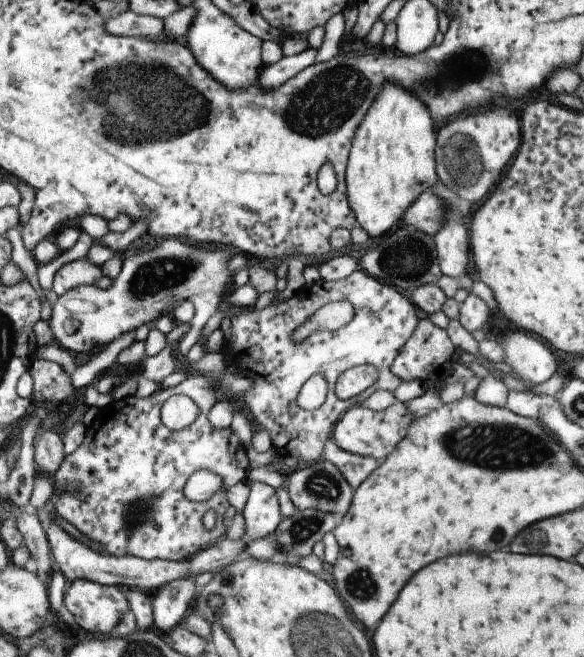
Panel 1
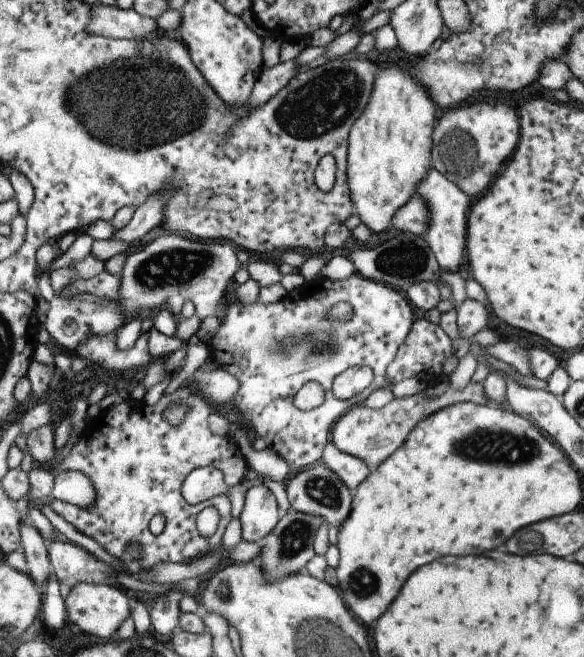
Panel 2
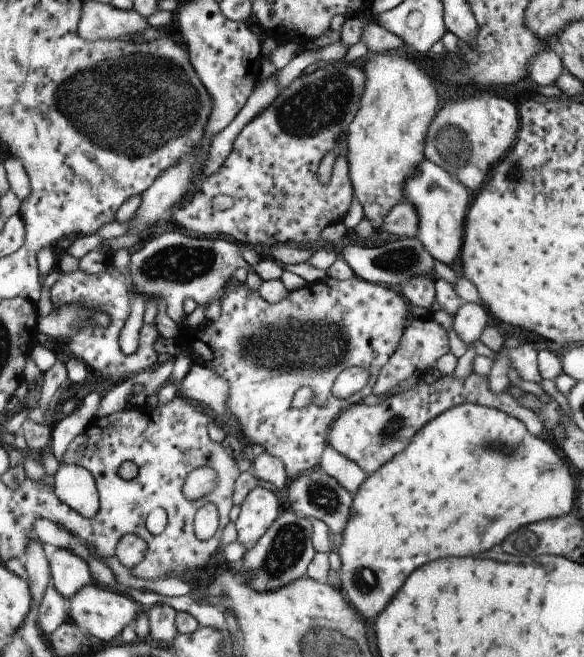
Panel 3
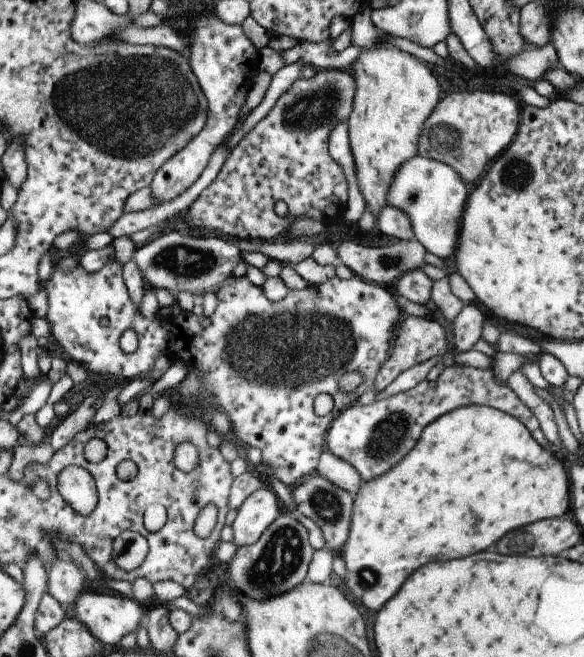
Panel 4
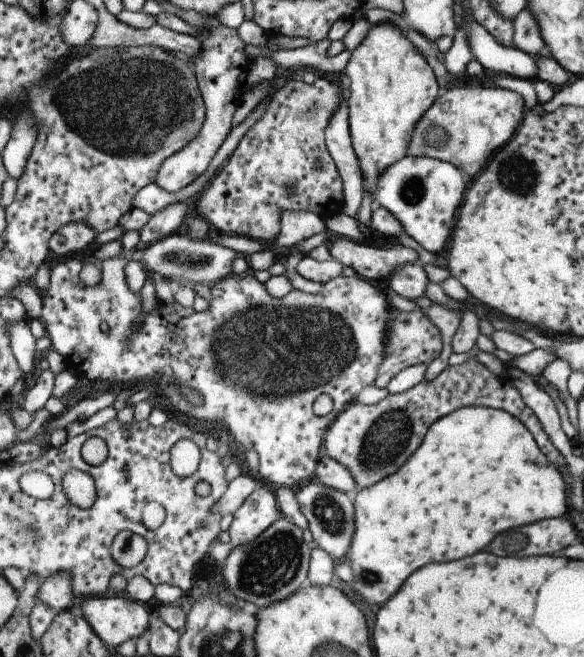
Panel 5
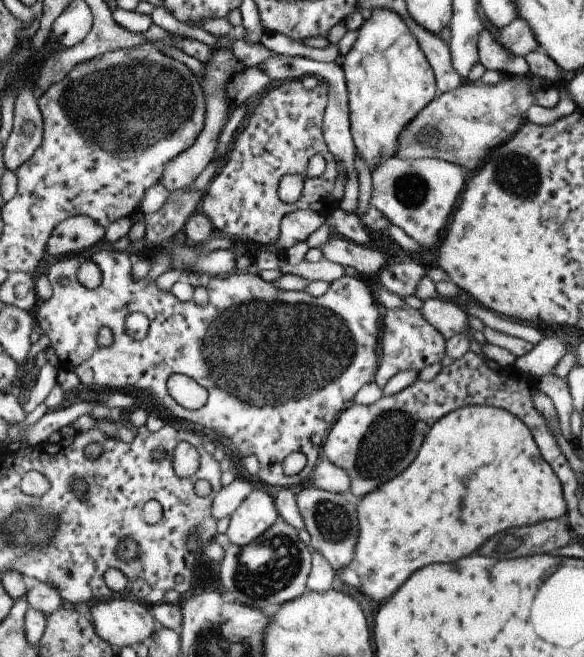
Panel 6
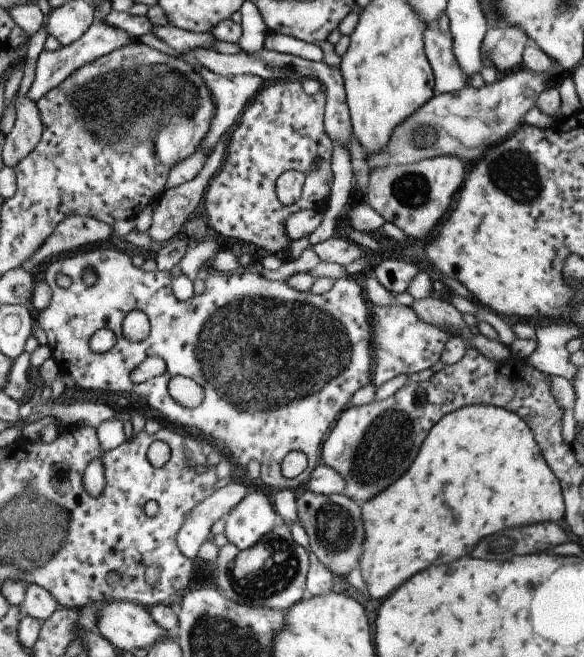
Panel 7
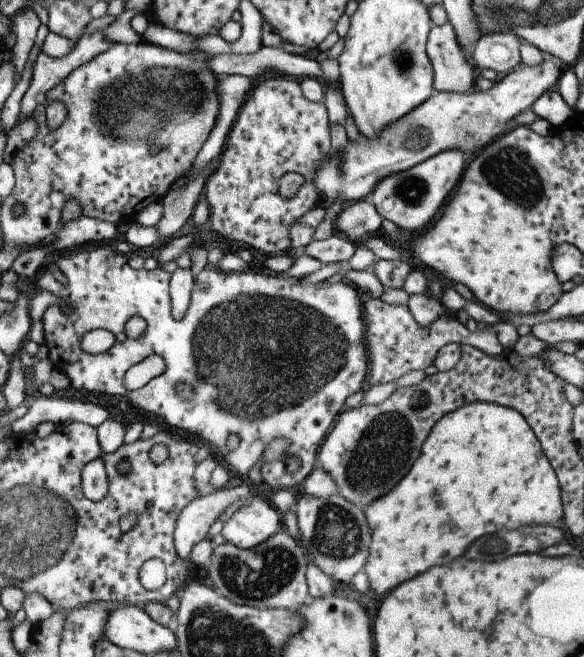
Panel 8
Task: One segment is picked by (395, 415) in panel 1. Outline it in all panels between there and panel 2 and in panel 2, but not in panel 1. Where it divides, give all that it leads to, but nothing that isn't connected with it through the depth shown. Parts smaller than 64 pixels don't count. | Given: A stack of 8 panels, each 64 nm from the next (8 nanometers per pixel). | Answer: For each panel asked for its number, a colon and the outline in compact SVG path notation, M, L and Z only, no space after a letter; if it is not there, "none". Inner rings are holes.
2: M449 384L447 392L443 398L435 400L427 396L427 390L419 392L413 398L401 400L395 398L389 406L381 408L381 410L371 410L367 406L357 406L353 410L349 410L349 414L345 414L345 418L341 418L341 422L337 422L337 426L333 428L333 436L331 440L335 442L335 446L351 456L363 458L363 462L367 462L367 466L371 466L371 470L379 470L393 454L397 454L397 450L407 442L409 434L429 416L437 414L439 410L445 410L449 406L455 404L463 404L463 402L477 402L477 404L491 404L489 398L485 396L485 386L481 384L469 384L463 392L457 392L457 388L453 388L453 384Z

